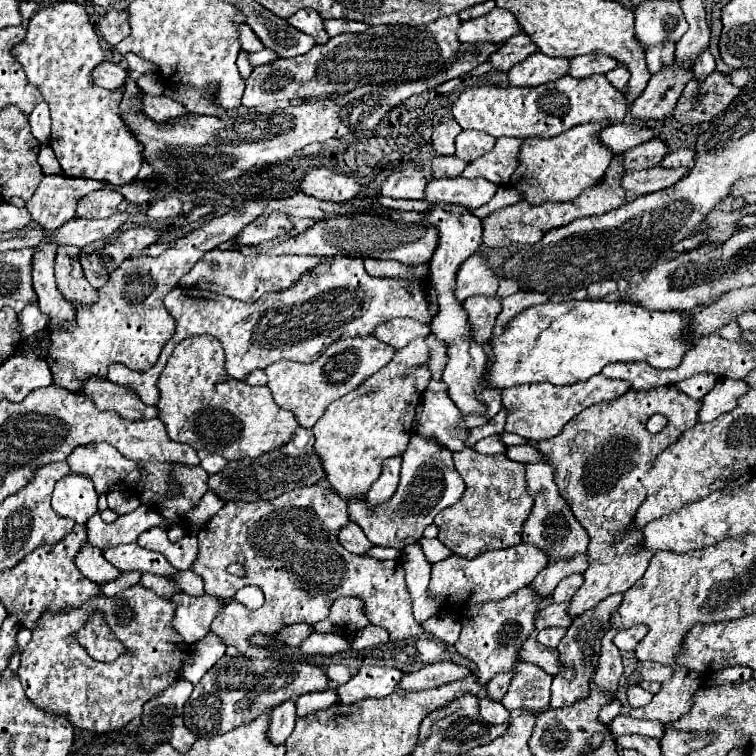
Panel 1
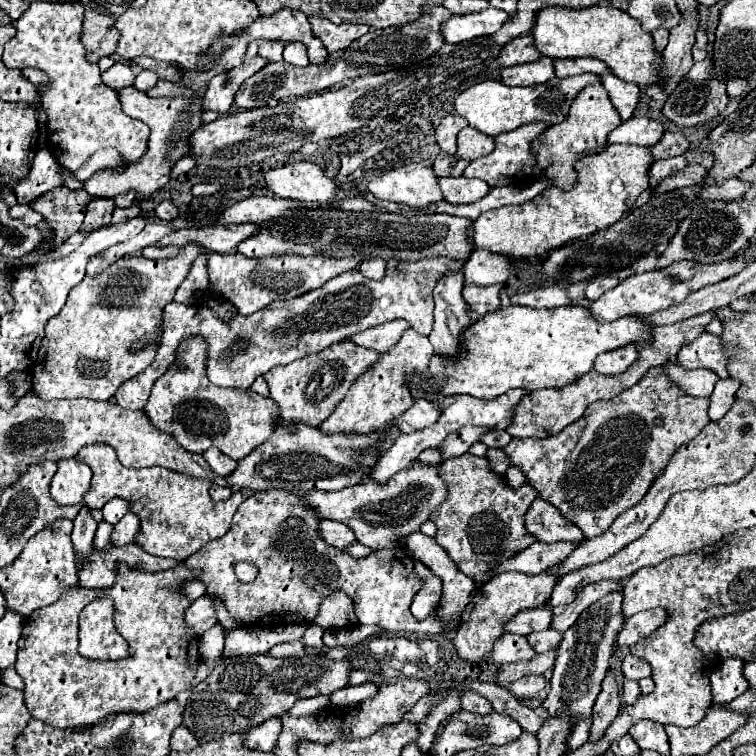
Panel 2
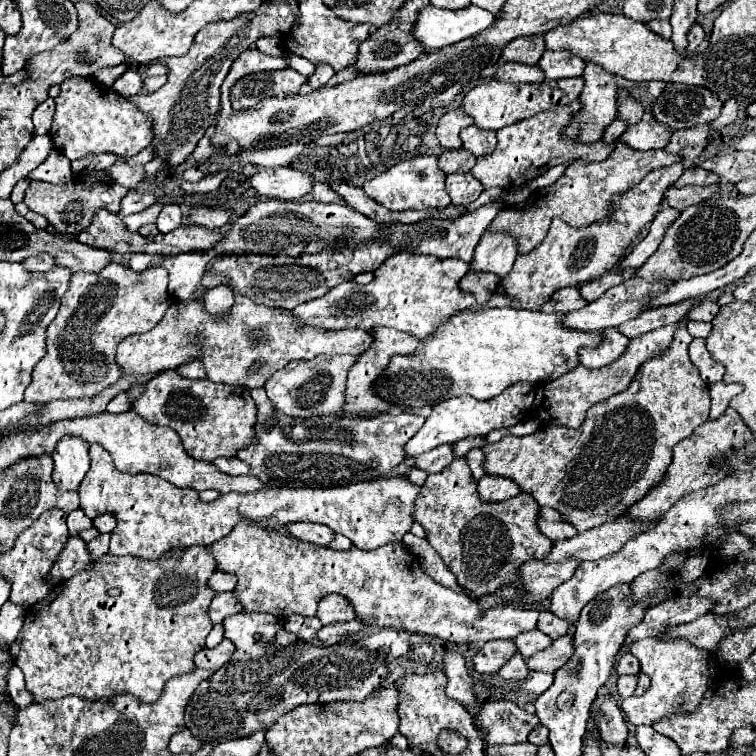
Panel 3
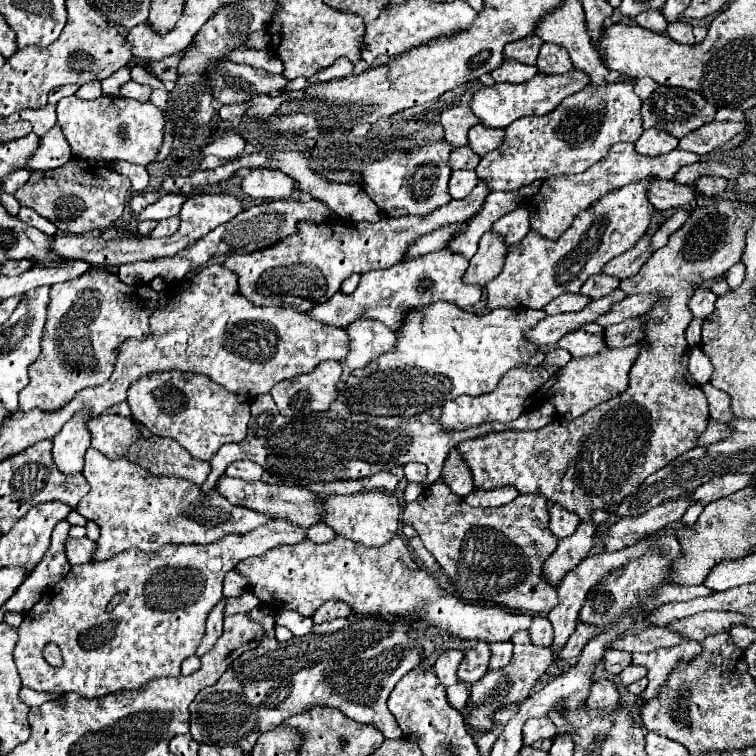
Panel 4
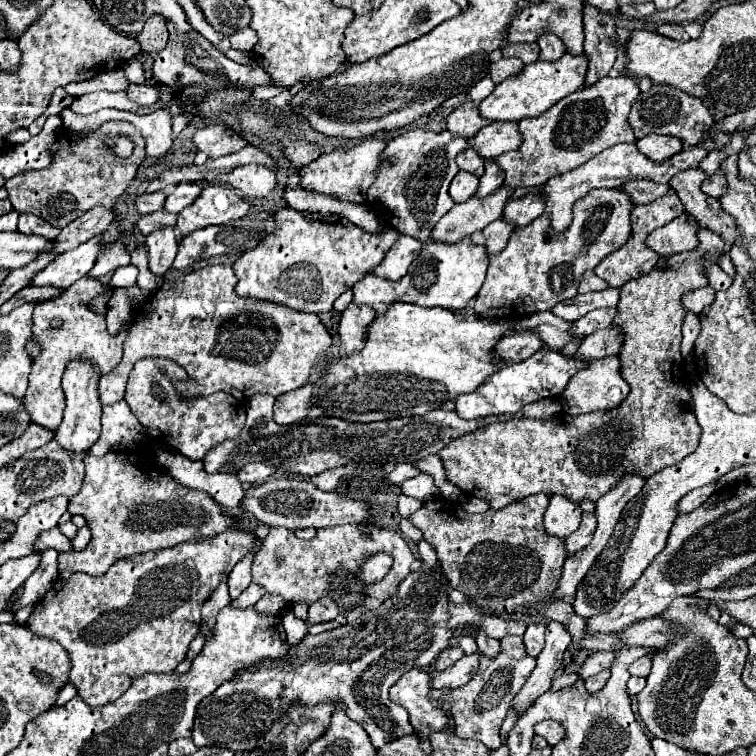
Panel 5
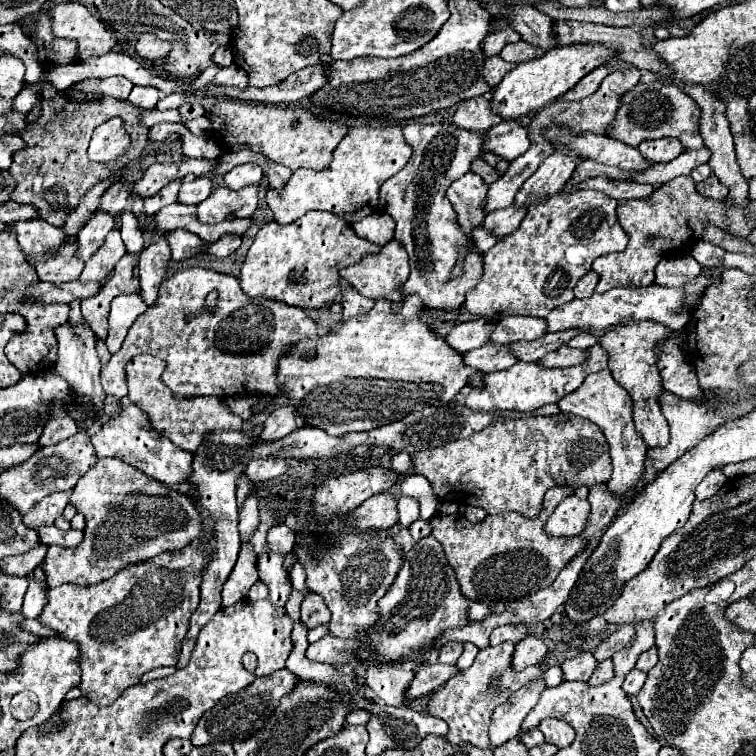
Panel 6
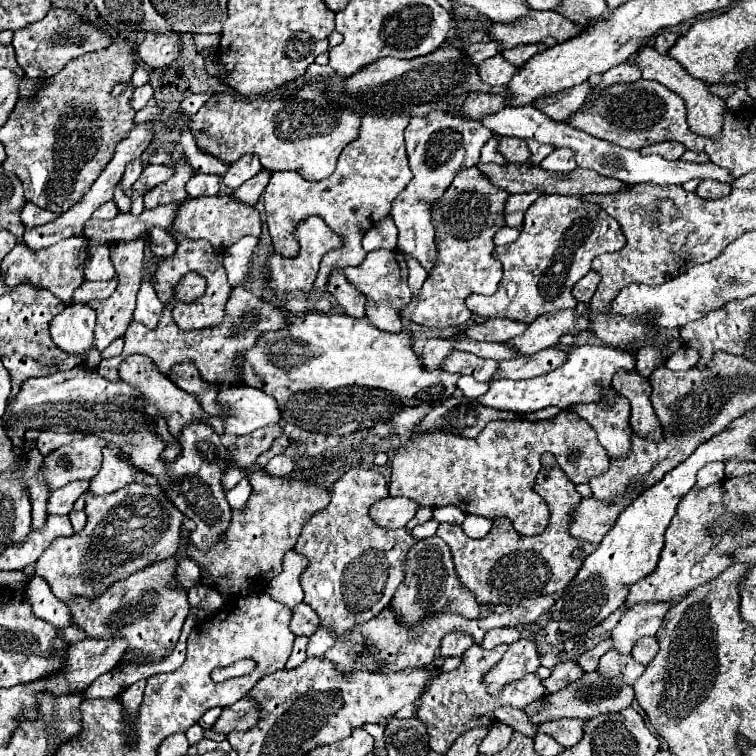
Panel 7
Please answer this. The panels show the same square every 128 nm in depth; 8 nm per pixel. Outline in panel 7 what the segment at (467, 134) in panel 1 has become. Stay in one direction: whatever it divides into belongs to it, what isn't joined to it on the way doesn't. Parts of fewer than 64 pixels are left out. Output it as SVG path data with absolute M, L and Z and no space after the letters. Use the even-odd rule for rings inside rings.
M504 136L500 142L500 152L508 162L514 162L514 164L528 164L528 160L530 160L528 144L526 144L526 140L520 140L520 138Z

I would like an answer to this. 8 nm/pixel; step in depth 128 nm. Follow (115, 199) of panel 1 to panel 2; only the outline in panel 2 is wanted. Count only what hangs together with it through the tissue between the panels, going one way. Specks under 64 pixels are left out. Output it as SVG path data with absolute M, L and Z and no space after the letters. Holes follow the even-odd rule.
M96 198L96 200L92 200L88 204L86 218L84 218L82 226L80 226L80 232L88 234L92 230L108 226L108 214L112 214L112 206L114 206L114 200L110 200L110 198Z

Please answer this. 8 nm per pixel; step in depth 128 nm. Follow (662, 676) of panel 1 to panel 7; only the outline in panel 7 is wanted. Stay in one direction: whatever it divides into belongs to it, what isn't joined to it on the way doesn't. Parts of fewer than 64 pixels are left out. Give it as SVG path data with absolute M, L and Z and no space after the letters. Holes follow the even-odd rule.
M570 660L570 662L560 662L560 664L552 670L552 674L542 680L542 684L544 684L544 688L546 688L548 692L558 692L558 690L564 688L566 684L578 680L582 674L584 674L582 668L576 666L572 660Z

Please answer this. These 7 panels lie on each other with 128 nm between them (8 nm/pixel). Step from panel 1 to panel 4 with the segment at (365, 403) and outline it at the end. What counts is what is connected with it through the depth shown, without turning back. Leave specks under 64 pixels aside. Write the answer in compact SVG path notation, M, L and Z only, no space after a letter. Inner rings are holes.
M354 320L344 328L350 336L346 364L350 370L364 368L370 360L388 352L396 344L396 334L378 320Z

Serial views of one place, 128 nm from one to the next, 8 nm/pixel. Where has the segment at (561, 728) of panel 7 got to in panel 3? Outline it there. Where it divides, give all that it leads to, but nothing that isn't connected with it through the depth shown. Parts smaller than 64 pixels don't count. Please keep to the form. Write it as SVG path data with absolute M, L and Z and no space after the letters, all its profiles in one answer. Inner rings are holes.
M488 702L480 708L478 718L486 744L518 744L540 726L534 714L528 714L514 702Z

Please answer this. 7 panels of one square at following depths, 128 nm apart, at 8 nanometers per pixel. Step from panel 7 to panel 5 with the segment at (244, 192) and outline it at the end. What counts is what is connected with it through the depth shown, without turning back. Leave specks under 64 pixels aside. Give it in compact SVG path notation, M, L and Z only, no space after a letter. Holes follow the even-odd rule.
M206 186L198 200L184 208L178 214L178 234L186 236L194 230L226 224L230 220L238 220L246 216L250 210L250 202L240 196L230 186Z

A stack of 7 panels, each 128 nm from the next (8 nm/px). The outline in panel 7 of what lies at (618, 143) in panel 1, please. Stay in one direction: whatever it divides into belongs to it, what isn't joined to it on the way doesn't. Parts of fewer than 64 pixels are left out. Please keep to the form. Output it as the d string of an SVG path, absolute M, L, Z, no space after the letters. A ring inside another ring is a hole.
M660 142L652 144L640 150L642 154L660 154L666 160L680 160L680 156L686 152L686 148L680 142Z

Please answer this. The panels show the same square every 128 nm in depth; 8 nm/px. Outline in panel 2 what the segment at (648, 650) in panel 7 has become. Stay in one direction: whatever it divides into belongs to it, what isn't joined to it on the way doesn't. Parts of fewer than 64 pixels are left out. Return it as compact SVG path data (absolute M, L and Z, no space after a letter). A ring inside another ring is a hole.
M626 680L626 682L624 682L622 698L624 698L624 702L626 702L626 704L634 704L634 702L638 700L638 696L640 696L640 694L642 694L642 692L640 692L638 682L634 682L634 680Z

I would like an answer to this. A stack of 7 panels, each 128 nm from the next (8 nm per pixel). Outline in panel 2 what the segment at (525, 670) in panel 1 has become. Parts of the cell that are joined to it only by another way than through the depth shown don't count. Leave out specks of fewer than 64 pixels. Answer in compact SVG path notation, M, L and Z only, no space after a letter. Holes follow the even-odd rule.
M526 676L526 678L520 678L516 680L510 690L516 698L524 700L524 698L534 698L536 694L540 694L542 690L546 688L546 680L542 676Z

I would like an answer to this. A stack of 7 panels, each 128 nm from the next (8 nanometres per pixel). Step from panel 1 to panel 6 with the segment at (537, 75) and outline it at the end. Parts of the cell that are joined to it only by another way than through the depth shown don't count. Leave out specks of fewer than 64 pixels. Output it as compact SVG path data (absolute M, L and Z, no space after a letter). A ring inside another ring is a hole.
M492 56L492 58L486 58L482 76L484 76L484 80L488 82L488 86L496 88L496 86L502 82L502 78L506 76L506 72L512 70L512 68L514 68L514 64L504 62L500 56Z

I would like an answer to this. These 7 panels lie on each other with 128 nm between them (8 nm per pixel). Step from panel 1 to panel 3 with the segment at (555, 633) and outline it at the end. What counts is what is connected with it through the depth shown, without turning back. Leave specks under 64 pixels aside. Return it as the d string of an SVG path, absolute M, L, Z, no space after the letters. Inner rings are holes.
M532 630L532 632L522 632L520 636L514 638L514 644L518 648L518 652L526 658L530 658L536 652L542 652L544 648L548 648L552 644L552 638L542 634L540 630Z

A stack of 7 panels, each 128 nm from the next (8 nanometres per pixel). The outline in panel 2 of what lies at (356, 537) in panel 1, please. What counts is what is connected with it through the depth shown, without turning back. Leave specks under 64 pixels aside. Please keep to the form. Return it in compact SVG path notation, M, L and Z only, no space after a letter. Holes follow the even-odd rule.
M322 520L320 522L320 534L324 536L324 542L328 542L330 546L344 550L346 546L350 546L354 540L354 532L350 528L346 528L340 522L332 522L332 520Z

